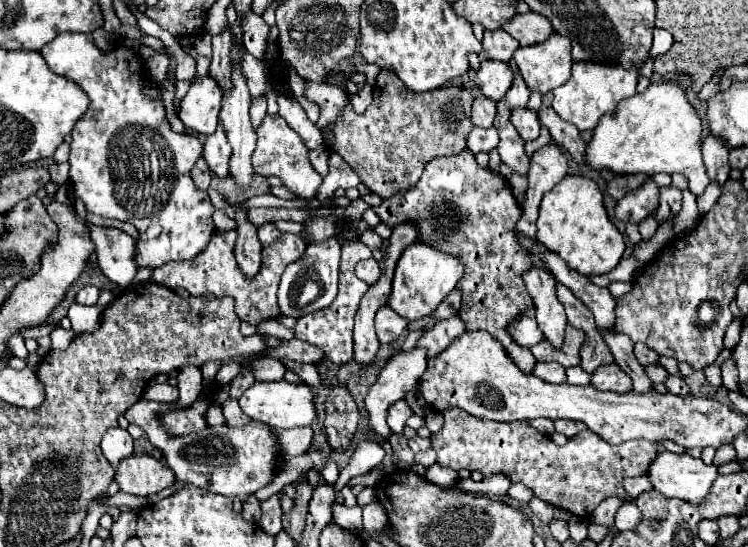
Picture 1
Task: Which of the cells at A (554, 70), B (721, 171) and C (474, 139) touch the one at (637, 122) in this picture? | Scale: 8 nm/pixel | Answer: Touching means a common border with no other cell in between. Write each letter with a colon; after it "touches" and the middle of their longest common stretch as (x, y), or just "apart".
A: apart
B: touches (704, 164)
C: apart

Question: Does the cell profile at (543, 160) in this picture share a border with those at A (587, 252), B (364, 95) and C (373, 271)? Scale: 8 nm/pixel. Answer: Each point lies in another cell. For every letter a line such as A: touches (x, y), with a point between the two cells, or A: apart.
A: touches (539, 205)
B: apart
C: apart

